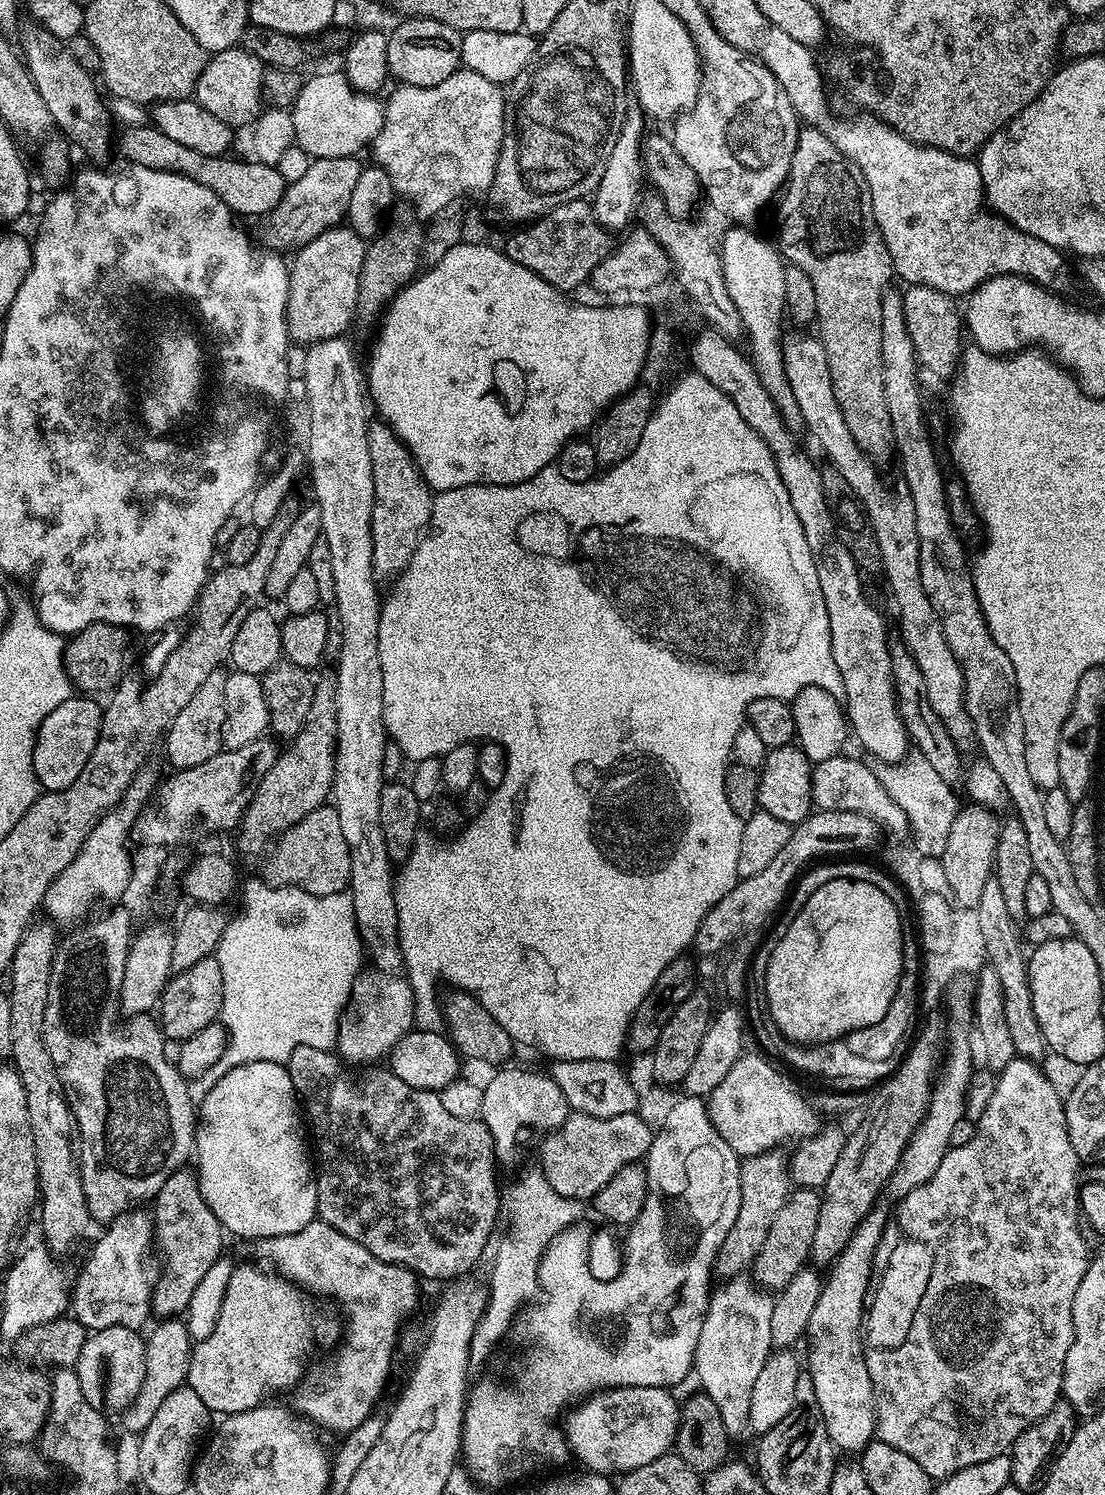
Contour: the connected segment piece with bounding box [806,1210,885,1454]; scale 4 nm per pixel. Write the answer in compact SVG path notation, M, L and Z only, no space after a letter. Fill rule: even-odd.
M873 1210L856 1227L842 1254L827 1269L828 1276L826 1272L820 1285L818 1306L814 1306L814 1314L810 1314L806 1333L806 1374L814 1382L814 1394L818 1398L826 1434L841 1453L859 1454L876 1436L874 1386L864 1361L862 1325L866 1319L870 1285L874 1280L872 1263L876 1260L880 1239L881 1244L885 1239L883 1236L884 1216L880 1210Z

